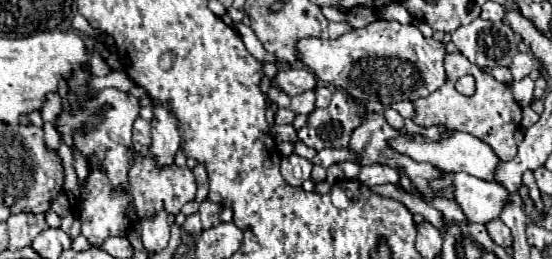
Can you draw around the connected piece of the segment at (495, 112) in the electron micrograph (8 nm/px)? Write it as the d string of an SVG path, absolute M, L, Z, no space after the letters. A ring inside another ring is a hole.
M447 53L445 55L445 71L447 71L445 85L427 97L419 97L413 103L415 105L413 123L419 127L443 125L447 129L465 131L465 133L481 139L483 143L487 143L501 161L513 159L513 155L517 153L513 133L521 123L521 105L513 99L509 85L499 83L495 77L481 71L477 65L469 63L461 53ZM463 75L473 75L477 81L477 91L473 97L465 97L465 95L457 93L457 89L455 89L457 79Z

